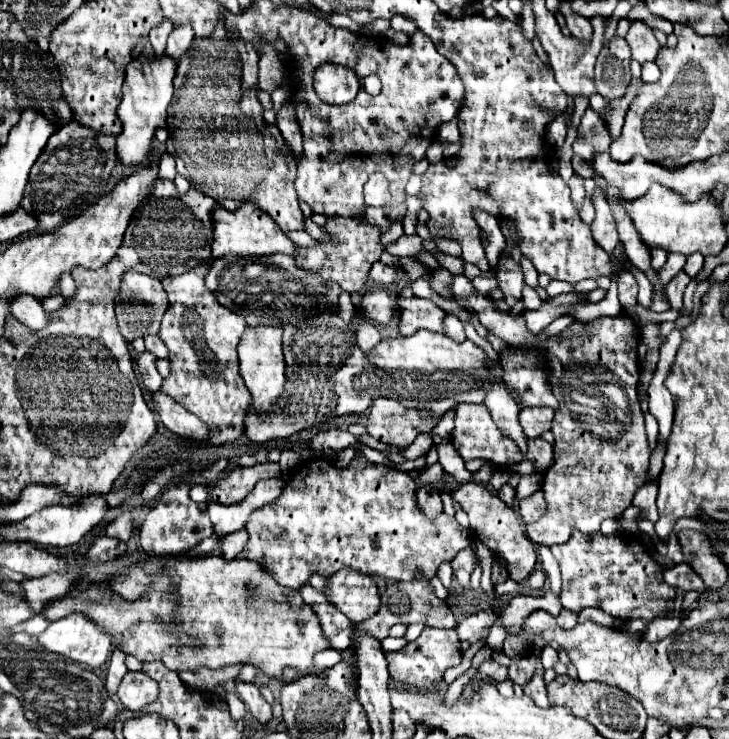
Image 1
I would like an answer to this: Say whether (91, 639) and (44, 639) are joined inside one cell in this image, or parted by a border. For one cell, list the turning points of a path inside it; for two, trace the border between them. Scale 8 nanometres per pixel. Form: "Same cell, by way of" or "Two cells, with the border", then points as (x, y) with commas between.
Same cell, by way of (68, 639)

